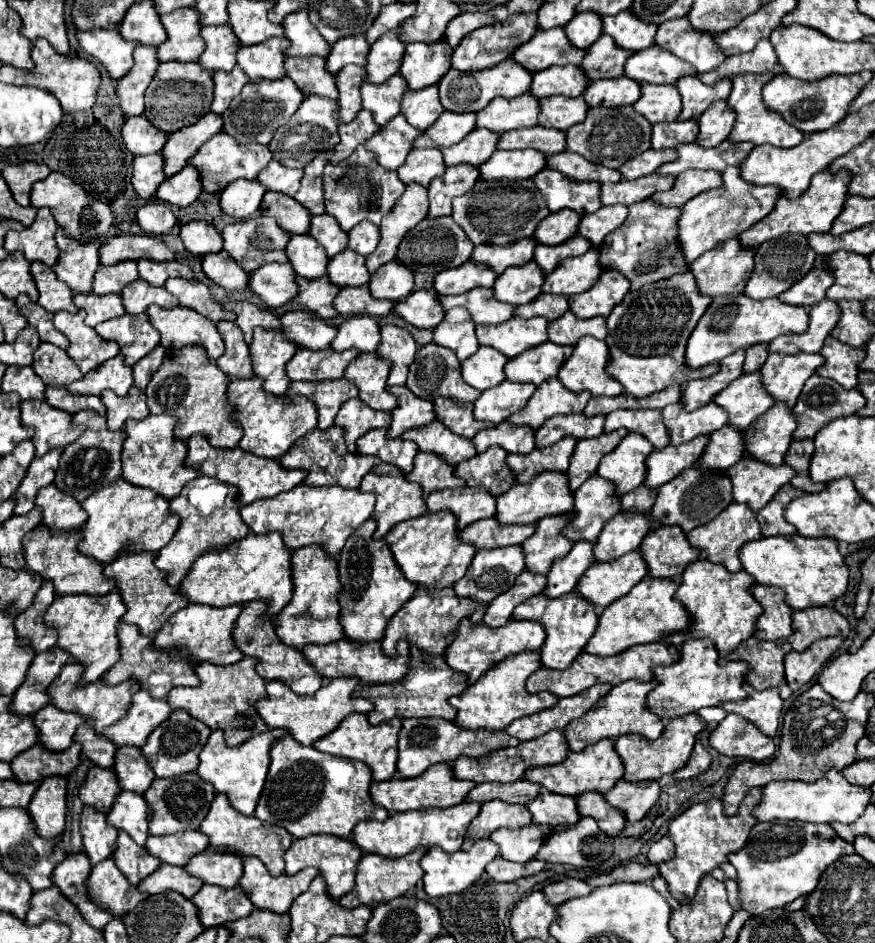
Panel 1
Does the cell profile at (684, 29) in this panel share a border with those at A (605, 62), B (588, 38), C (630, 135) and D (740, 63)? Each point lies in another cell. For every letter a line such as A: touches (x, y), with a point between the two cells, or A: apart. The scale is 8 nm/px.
A: apart
B: apart
C: apart
D: touches (713, 67)

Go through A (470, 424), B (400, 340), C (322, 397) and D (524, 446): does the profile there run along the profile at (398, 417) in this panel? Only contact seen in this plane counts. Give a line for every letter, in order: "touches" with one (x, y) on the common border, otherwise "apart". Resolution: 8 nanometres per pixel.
A: touches (434, 410)
B: touches (396, 385)
C: apart
D: apart

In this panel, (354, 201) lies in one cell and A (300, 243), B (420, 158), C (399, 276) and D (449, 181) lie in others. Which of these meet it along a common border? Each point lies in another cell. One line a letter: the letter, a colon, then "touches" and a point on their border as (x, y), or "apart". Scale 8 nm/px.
A: apart
B: touches (399, 179)
C: apart
D: apart

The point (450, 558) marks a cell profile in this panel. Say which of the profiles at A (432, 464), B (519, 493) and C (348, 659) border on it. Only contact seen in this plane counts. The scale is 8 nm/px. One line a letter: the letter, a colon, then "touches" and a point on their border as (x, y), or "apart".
A: apart
B: apart
C: apart

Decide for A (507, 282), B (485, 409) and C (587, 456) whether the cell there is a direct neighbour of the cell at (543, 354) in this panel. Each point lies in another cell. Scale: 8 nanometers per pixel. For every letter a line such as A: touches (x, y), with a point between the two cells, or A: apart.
A: apart
B: touches (521, 382)
C: apart

